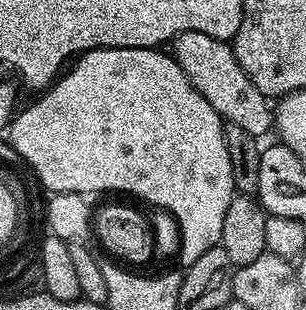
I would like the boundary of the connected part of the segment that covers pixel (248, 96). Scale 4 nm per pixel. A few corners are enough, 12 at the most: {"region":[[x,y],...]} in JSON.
{"region":[[187,32],[170,54],[225,124],[263,138],[273,105],[229,41]]}

